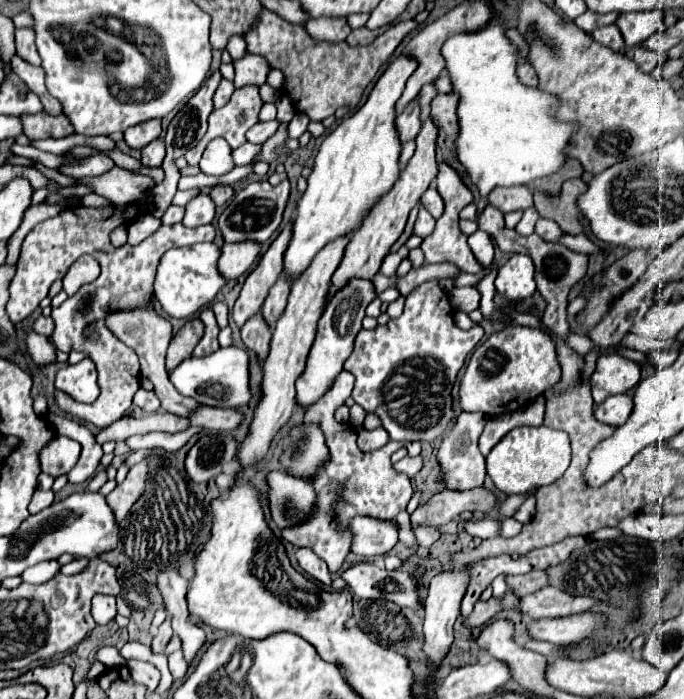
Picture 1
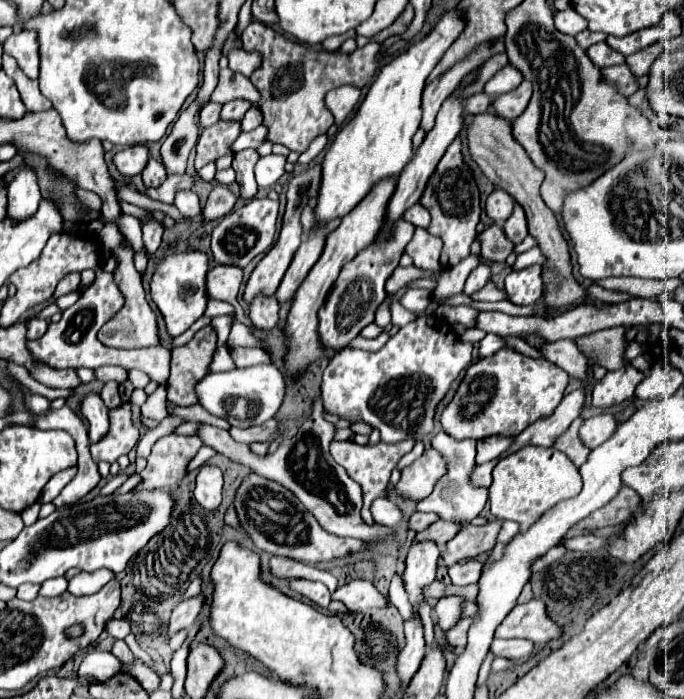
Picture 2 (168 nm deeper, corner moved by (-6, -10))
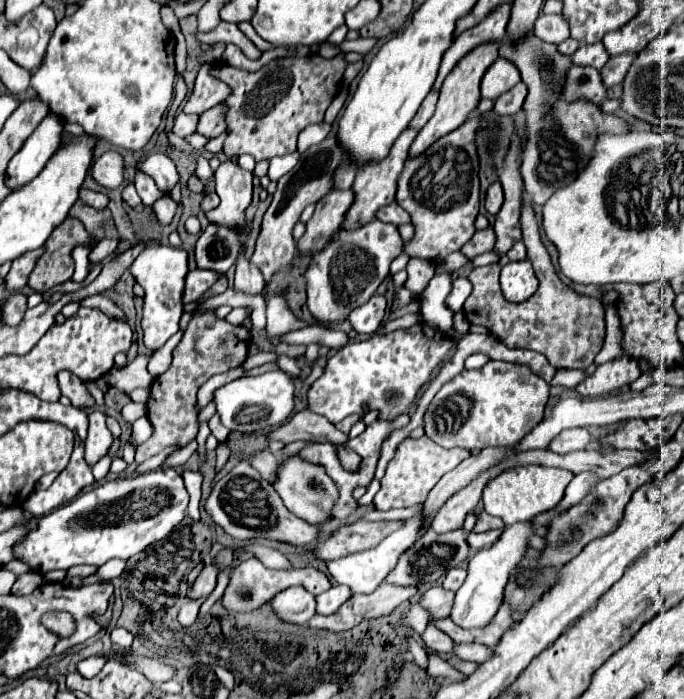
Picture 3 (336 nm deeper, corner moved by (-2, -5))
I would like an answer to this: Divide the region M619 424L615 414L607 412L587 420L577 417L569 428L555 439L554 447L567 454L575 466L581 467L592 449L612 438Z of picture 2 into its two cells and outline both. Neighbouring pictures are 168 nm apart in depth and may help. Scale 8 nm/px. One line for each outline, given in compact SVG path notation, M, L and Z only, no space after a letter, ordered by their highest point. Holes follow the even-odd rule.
M604 412L599 416L593 416L580 426L580 441L583 442L583 445L587 445L588 449L594 449L612 438L619 424L615 414L612 413Z
M577 417L576 420L571 422L569 428L563 434L560 434L554 442L554 447L567 454L569 459L578 467L581 467L587 461L587 457L592 451L592 449L588 449L588 446L583 445L583 442L580 441L579 430L584 422L586 422L585 418Z

